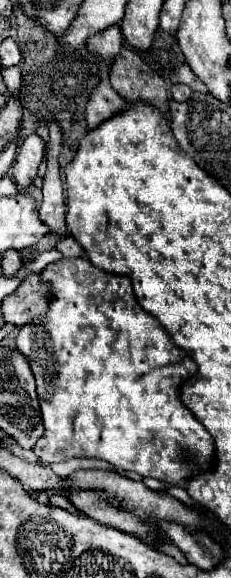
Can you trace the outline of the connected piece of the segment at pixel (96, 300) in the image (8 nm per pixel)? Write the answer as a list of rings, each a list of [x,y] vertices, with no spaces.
[[[70,257],[70,259],[62,259],[58,263],[48,265],[42,275],[40,275],[42,283],[46,285],[48,297],[50,297],[50,305],[48,311],[42,317],[36,317],[34,321],[26,323],[18,337],[16,337],[16,351],[20,351],[24,355],[24,359],[30,363],[30,369],[36,377],[36,391],[38,391],[38,403],[40,403],[40,413],[42,413],[42,421],[44,421],[44,437],[38,439],[38,445],[34,447],[34,453],[40,461],[44,463],[60,463],[72,457],[92,457],[92,459],[102,459],[108,461],[114,467],[122,467],[126,471],[136,471],[144,477],[154,477],[158,481],[164,481],[168,485],[180,485],[180,481],[184,483],[194,471],[206,471],[212,467],[210,461],[214,461],[214,441],[212,435],[204,429],[204,425],[192,415],[192,411],[188,407],[182,405],[180,401],[180,387],[186,381],[186,377],[192,377],[194,371],[198,369],[198,365],[186,355],[182,353],[182,349],[178,349],[174,345],[174,341],[170,339],[170,335],[162,329],[162,325],[150,317],[134,299],[134,291],[132,291],[132,283],[128,277],[120,277],[120,275],[112,275],[106,273],[98,267],[94,267],[88,259],[84,257]]]

